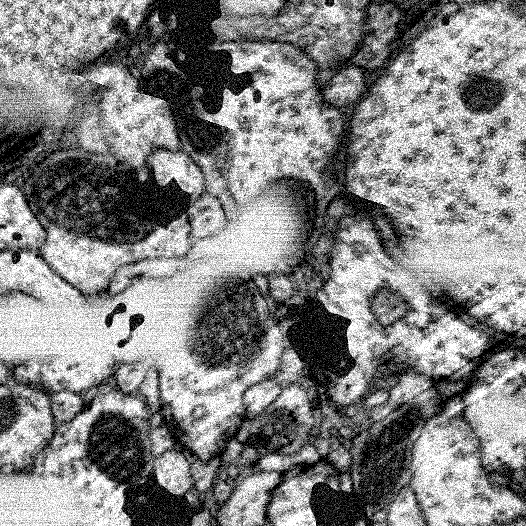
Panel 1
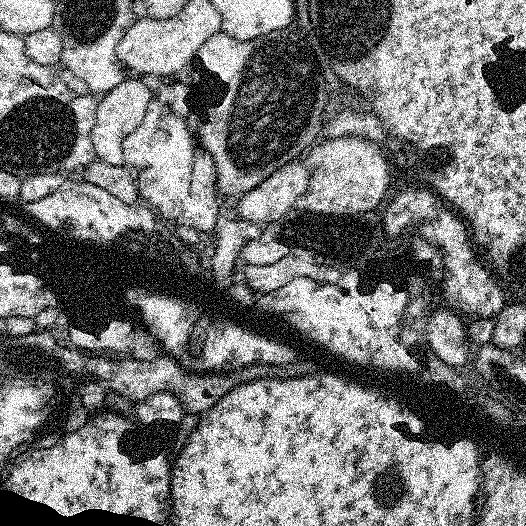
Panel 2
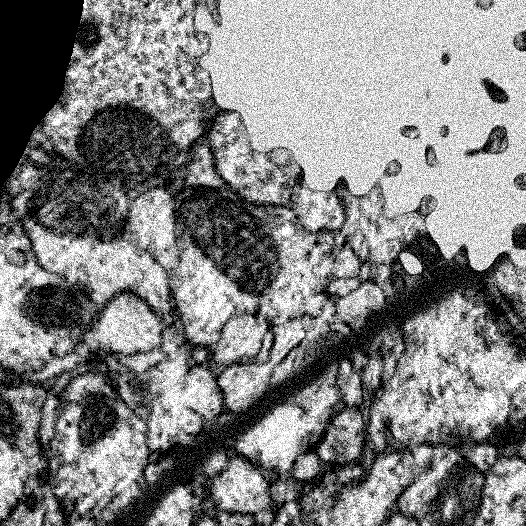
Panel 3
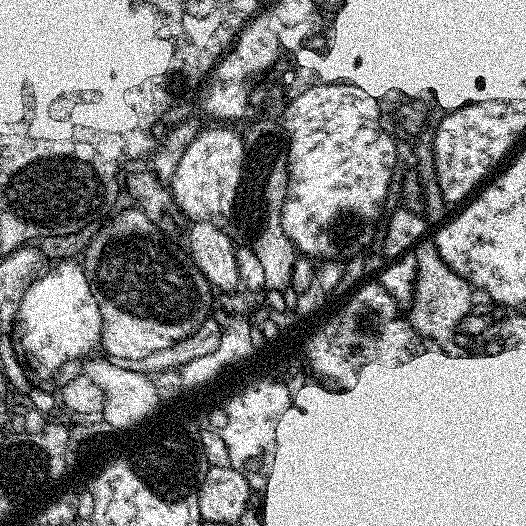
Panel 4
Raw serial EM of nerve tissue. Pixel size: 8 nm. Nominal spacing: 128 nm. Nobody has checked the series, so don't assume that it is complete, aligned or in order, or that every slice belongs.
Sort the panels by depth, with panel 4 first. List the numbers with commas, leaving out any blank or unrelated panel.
4, 2, 1, 3

